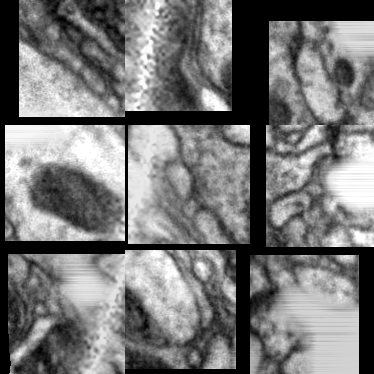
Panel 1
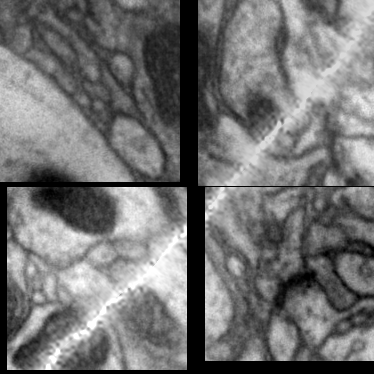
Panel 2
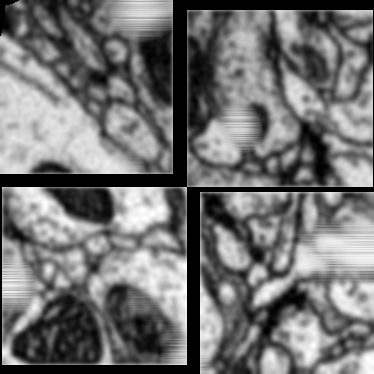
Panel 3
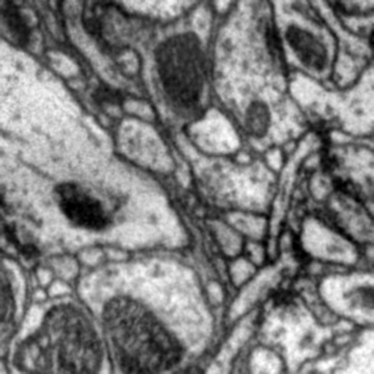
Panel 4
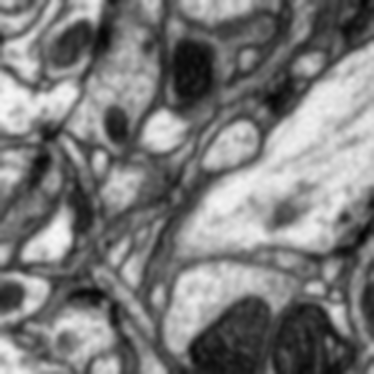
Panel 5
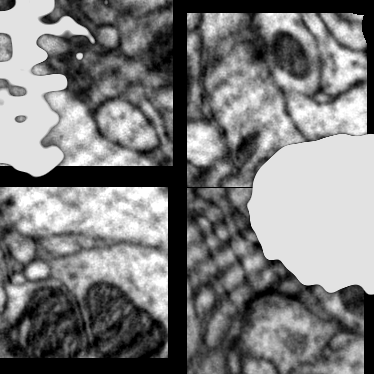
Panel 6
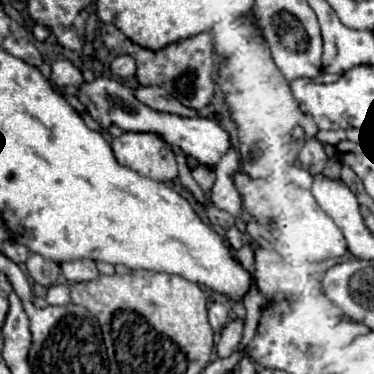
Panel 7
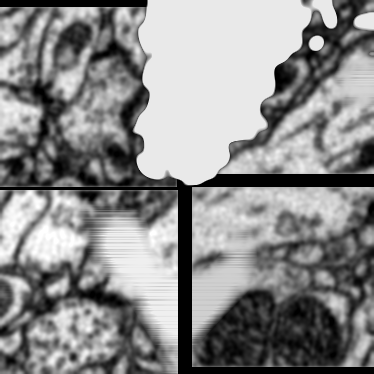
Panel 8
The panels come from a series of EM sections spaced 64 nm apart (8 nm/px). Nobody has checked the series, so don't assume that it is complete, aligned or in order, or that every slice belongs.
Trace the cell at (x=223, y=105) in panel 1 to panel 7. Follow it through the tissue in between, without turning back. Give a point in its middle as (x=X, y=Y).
(x=113, y=105)

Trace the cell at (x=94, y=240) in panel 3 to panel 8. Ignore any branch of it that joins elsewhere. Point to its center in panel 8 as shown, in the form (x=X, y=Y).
(x=310, y=256)

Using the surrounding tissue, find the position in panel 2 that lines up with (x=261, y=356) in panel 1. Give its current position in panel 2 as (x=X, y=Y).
(x=297, y=341)

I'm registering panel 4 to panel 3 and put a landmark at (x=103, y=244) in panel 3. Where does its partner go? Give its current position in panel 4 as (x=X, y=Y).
(x=101, y=254)

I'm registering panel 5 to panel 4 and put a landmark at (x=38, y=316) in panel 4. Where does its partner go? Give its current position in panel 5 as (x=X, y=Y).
(x=335, y=316)

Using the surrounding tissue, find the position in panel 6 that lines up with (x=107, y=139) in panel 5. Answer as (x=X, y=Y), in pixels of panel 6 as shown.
(x=258, y=151)

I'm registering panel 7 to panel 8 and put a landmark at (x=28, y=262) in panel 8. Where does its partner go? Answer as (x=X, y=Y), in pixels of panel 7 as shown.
(x=331, y=252)

